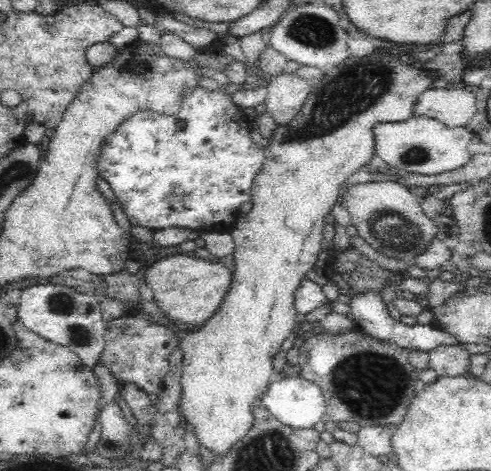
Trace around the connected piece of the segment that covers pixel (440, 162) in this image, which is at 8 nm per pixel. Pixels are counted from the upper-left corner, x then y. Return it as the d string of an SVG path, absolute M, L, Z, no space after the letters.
M413 116L403 122L379 123L373 127L374 156L398 170L434 175L460 169L468 162L468 140L472 134L464 128L447 128L442 122Z

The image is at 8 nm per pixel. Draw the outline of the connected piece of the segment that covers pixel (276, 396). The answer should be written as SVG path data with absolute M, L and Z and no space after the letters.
M292 373L272 381L260 404L282 424L296 430L314 429L325 411L325 398L320 387Z

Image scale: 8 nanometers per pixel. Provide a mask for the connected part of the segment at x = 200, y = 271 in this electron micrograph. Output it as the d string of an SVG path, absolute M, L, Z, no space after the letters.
M190 253L168 255L146 270L145 279L162 312L172 321L182 324L203 325L222 304L230 290L233 272L220 262L196 258Z

